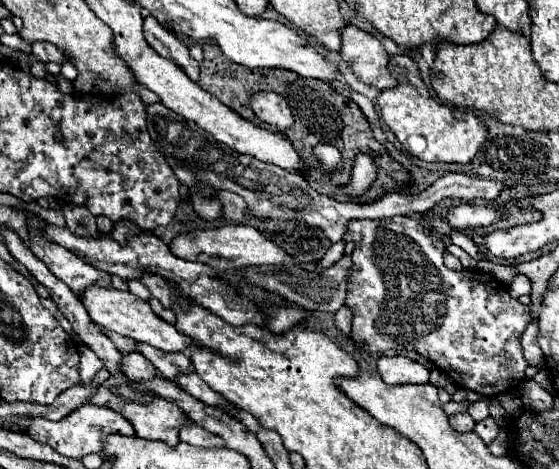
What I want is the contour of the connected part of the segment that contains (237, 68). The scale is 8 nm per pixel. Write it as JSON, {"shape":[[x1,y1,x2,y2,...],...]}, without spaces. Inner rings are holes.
{"shape":[[212,40,206,42,202,48,204,48,204,60,200,62,200,70,202,70,200,72,200,80,198,80,200,88,206,90,206,92,212,92,222,104,226,104,230,110,234,110,242,118,250,120,252,124,258,124,262,128,272,130,270,126,266,126,264,122,260,122,254,116,252,106,250,106,252,92,272,90,272,92,282,94,290,102,290,108,292,108,292,114,294,114,296,122,294,122,292,130,284,132,284,136,292,142,296,152,300,152,300,160,306,164,304,178,306,178,308,186,312,186,316,192,332,196,332,198,336,198,340,202,346,202,346,194,340,190,340,186,346,182,346,174,350,174,354,156,358,152,370,154,378,162,380,170,378,170,378,180,374,182,374,186,364,196,354,198,352,202,356,202,356,204,370,204,370,202,376,202,378,198,382,198,386,192,392,192,392,190,400,190,402,192,402,190,414,186,412,172,404,164,394,160,388,154,388,150,374,138,374,134,372,134,372,130,368,126,368,120,362,114,362,110,350,98,346,98,344,94,334,90,330,84,326,84,322,80,300,78,300,74,292,74,290,70,250,70,250,68,244,68,244,66,228,60,222,54,222,50,218,48,218,44,212,42],[318,142,320,144,332,144,332,146,336,146,340,150,344,162,342,162,342,170,334,172,336,178,322,176,320,166,316,164,316,160,312,156,312,146,316,146]]}

